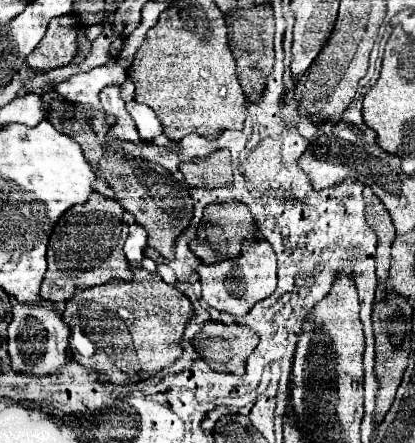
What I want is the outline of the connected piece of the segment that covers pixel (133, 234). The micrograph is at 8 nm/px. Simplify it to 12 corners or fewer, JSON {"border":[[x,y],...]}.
{"border":[[130,225],[124,245],[128,261],[140,263],[146,247],[146,229]]}

